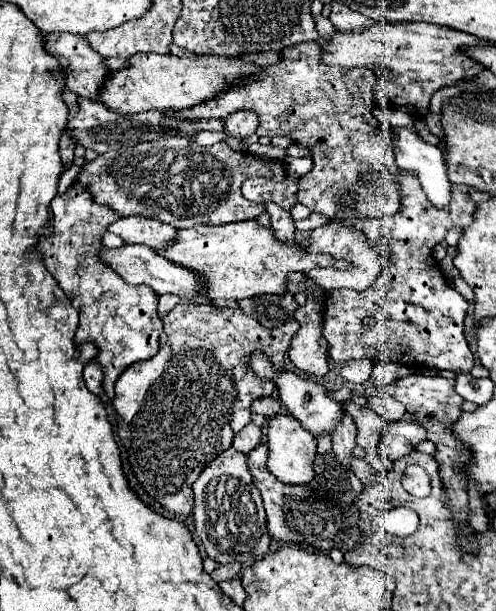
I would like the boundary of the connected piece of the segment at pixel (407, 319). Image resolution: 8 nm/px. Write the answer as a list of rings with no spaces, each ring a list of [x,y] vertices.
[[[399,169],[395,183],[401,195],[397,213],[381,219],[335,215],[345,227],[363,233],[371,247],[387,259],[387,267],[383,267],[367,291],[333,289],[323,295],[323,337],[329,343],[329,355],[339,365],[349,359],[369,357],[374,363],[415,363],[467,373],[475,365],[463,335],[463,319],[469,303],[439,271],[433,259],[433,247],[445,239],[451,227],[467,227],[473,221],[477,203],[469,199],[471,187],[451,185],[451,203],[439,209],[427,199],[419,179],[411,171]]]

